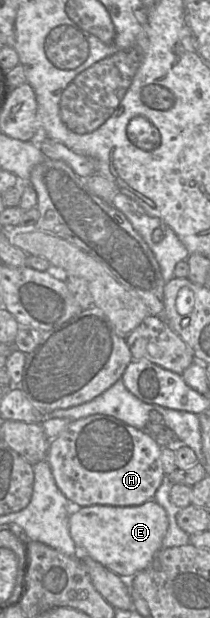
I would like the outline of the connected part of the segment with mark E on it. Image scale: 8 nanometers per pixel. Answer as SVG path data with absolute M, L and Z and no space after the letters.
M155 500L139 506L91 505L69 515L69 532L76 547L122 578L145 569L162 548L169 520Z

